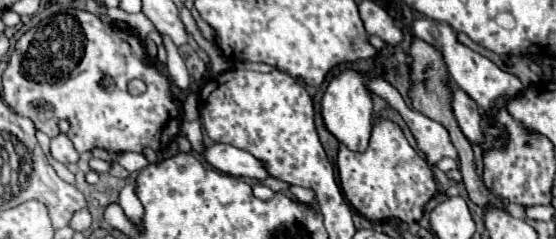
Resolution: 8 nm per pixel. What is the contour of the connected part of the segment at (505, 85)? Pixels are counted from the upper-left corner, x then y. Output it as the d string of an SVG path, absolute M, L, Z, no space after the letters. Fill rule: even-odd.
M422 17L422 19L416 19L416 21L414 21L412 31L414 31L414 35L416 35L418 39L430 43L432 47L436 47L436 49L442 53L450 77L452 77L452 79L458 83L458 87L464 89L484 111L490 109L496 99L514 99L514 97L524 89L522 83L518 81L518 77L514 77L514 75L498 69L490 59L486 59L486 57L482 57L480 53L476 53L476 51L468 49L466 45L462 45L462 43L456 39L456 33L454 33L454 29L452 29L450 25L446 25L446 23L436 23L436 21L432 21L432 19L424 19L424 17Z

